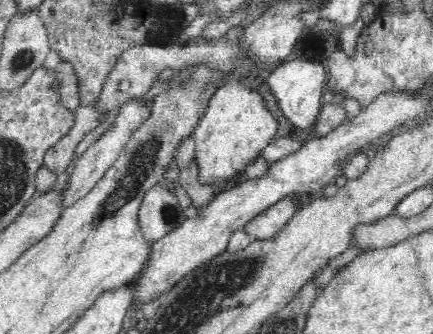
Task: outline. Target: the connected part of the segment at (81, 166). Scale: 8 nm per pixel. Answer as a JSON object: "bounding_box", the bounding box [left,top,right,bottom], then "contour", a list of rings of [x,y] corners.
{"bounding_box":[63,98,149,209],"contour":[[[140,98],[130,99],[128,103],[120,106],[116,119],[114,119],[108,130],[104,131],[98,141],[88,147],[82,155],[79,155],[78,161],[74,163],[74,167],[70,171],[70,177],[68,177],[68,185],[63,190],[63,209],[70,208],[78,199],[87,195],[92,190],[93,185],[98,183],[98,180],[104,176],[104,172],[113,164],[119,151],[132,135],[132,132],[149,116],[149,111],[149,104],[142,104]]]}

